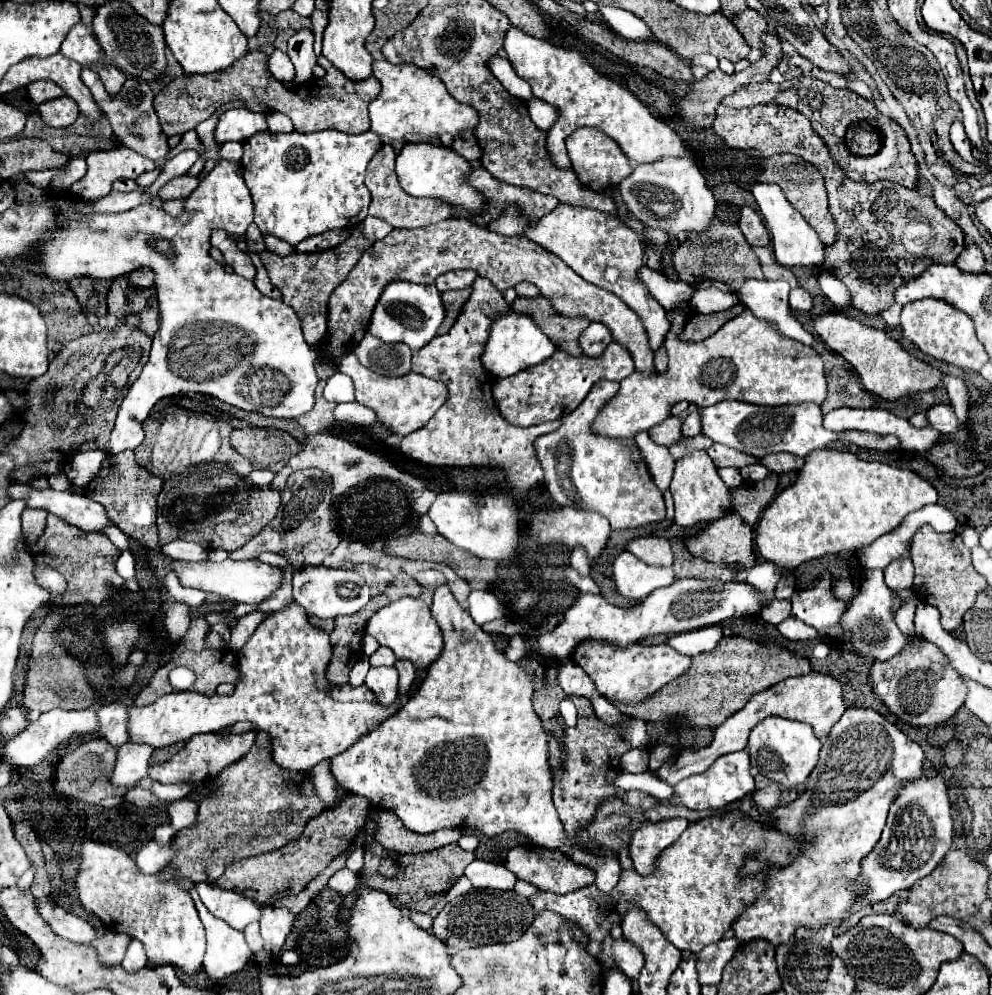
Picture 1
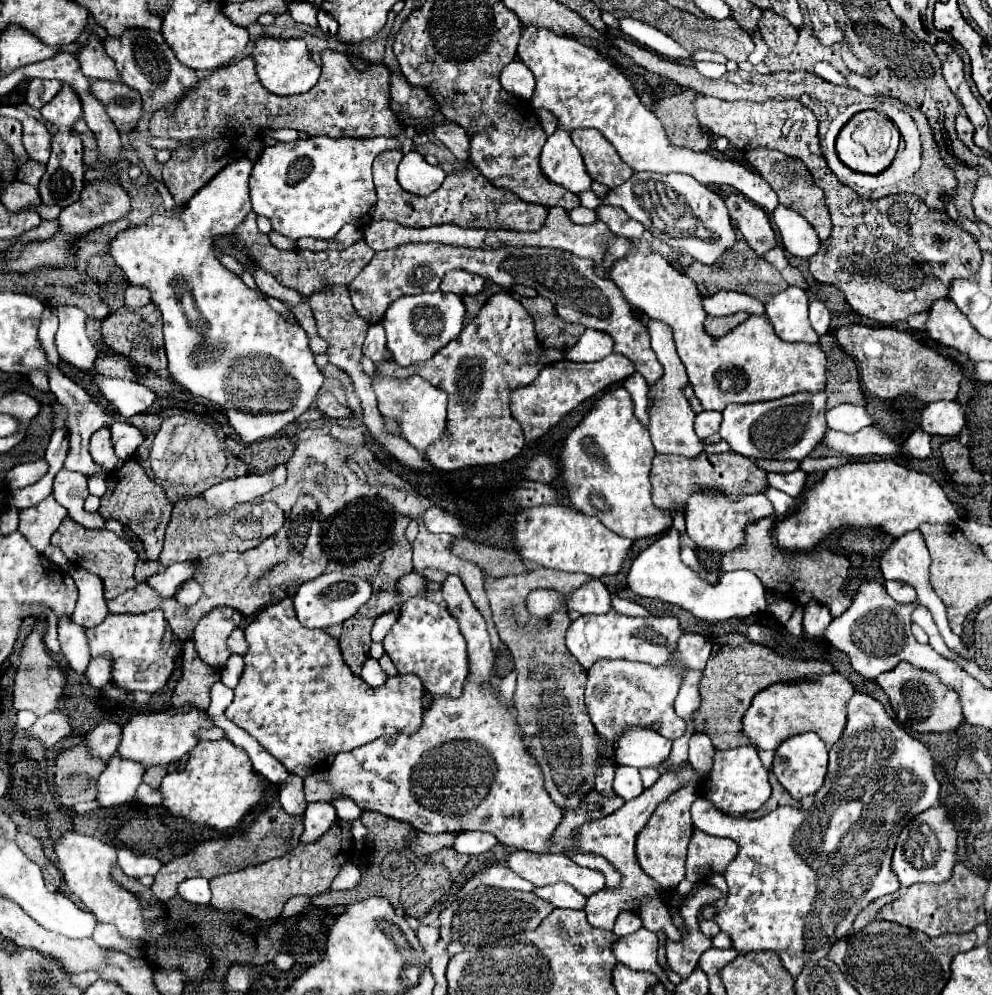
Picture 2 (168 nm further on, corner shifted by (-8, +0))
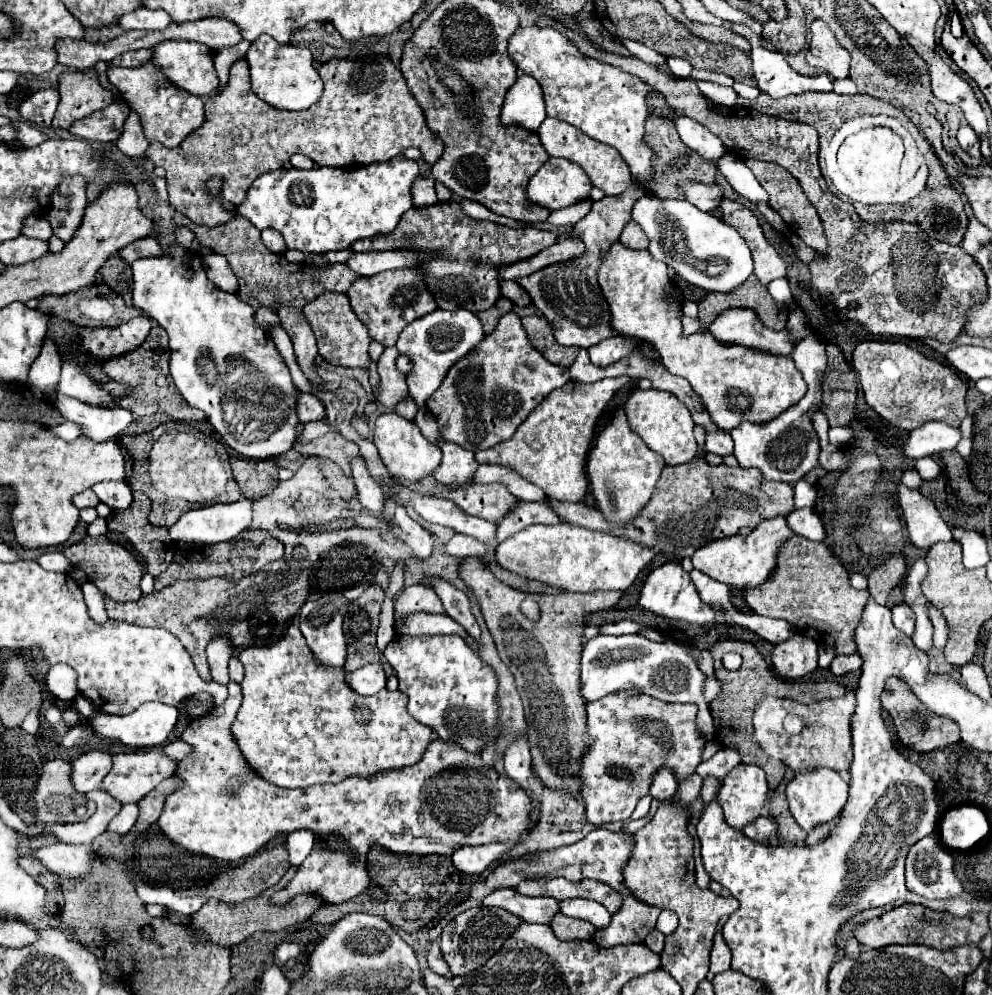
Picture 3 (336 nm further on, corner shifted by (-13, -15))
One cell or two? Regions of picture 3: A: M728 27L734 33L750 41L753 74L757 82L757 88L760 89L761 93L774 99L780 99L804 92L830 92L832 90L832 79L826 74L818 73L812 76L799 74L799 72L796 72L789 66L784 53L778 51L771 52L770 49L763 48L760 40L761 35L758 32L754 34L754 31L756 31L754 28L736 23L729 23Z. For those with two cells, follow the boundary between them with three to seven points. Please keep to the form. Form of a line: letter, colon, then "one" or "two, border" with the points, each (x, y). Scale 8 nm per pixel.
A: one

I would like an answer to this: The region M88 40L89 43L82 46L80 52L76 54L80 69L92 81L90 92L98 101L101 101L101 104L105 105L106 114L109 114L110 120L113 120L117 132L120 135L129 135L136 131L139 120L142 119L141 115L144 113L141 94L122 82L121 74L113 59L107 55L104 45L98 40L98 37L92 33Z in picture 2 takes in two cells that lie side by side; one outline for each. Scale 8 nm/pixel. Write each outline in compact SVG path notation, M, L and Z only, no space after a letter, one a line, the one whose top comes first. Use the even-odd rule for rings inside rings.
M92 33L88 39L89 43L82 46L80 52L76 54L80 69L91 81L122 80L113 59L105 52L104 45L98 37Z
M98 79L92 81L90 92L105 105L106 114L109 114L120 135L136 131L144 113L142 97L136 89L130 88L122 80Z

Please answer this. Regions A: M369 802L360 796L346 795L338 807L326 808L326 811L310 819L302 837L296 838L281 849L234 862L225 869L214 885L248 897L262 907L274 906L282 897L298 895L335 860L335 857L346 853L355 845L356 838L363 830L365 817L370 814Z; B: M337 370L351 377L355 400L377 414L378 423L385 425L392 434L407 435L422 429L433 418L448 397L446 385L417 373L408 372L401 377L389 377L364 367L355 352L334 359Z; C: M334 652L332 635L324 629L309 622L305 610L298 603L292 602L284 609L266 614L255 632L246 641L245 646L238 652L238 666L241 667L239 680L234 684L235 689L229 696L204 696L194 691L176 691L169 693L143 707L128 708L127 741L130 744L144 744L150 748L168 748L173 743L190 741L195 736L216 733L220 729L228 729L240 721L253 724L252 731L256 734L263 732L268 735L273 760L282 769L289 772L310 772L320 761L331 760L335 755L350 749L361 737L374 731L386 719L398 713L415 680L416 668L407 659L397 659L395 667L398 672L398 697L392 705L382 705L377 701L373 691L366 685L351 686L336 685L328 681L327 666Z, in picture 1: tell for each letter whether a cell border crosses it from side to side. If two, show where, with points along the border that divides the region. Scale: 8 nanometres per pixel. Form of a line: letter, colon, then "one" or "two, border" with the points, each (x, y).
A: one
B: one
C: one

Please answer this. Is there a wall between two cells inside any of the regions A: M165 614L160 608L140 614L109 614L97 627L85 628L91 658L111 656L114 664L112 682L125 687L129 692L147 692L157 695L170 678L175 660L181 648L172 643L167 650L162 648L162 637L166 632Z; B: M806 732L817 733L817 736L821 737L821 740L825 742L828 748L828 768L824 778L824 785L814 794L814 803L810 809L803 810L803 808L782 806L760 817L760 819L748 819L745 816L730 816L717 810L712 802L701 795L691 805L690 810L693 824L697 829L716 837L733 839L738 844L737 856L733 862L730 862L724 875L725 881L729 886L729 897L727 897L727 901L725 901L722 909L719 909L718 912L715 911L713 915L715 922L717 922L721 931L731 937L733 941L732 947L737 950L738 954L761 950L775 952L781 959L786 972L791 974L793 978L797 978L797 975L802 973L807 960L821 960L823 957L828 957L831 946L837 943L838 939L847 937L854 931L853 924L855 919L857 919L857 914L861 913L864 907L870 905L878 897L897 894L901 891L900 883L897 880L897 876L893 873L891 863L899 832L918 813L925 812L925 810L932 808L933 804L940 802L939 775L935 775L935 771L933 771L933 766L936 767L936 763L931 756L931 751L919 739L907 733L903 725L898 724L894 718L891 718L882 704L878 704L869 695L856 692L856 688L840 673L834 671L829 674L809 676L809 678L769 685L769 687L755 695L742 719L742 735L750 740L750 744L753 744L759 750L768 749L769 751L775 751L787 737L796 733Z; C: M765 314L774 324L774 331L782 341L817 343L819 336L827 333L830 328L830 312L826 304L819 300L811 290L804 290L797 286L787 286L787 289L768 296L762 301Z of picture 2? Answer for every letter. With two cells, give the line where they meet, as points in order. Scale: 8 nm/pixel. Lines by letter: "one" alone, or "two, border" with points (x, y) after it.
A: one
B: two, border (855, 691), (847, 702), (845, 724), (841, 734), (837, 741), (828, 748)
C: two, border (806, 290), (809, 323), (820, 335)

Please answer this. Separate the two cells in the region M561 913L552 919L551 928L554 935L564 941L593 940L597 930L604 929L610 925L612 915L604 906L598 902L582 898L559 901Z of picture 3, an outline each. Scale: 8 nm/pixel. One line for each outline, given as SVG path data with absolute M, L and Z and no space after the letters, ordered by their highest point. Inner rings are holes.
M582 898L559 901L561 914L571 918L588 920L597 930L610 925L612 915L598 902Z
M561 913L552 919L551 928L554 935L564 941L593 940L597 932L597 928L588 920L571 918Z

